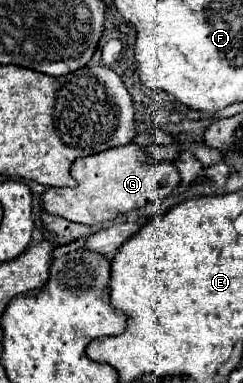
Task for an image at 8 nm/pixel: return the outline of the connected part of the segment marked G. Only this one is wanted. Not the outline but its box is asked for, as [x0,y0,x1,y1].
[41,144,179,224]

